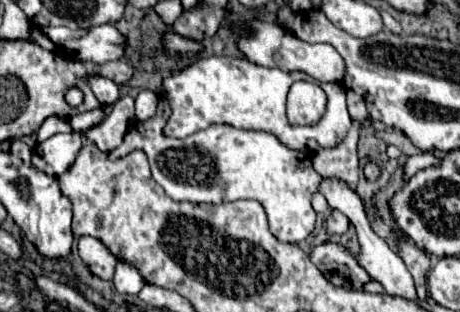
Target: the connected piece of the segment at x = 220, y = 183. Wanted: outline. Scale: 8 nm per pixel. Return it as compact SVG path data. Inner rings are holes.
M161 97L155 117L139 125L133 123L121 147L113 149L109 157L119 159L135 149L143 151L149 159L153 179L173 201L227 203L255 199L269 215L271 233L283 243L299 243L315 229L317 213L311 207L311 197L319 191L323 177L313 169L309 155L289 149L271 133L245 131L231 125L209 125L185 139L173 139L163 133L169 115L169 101Z

